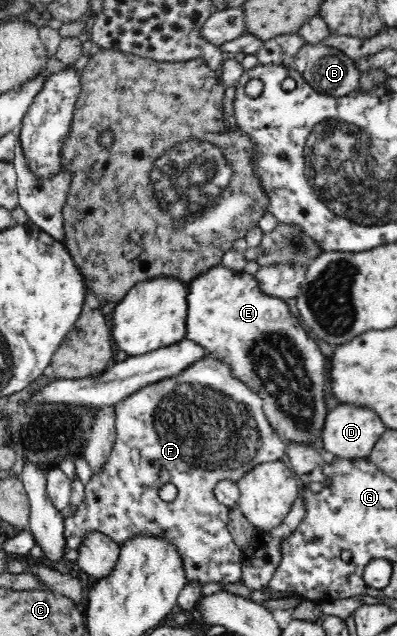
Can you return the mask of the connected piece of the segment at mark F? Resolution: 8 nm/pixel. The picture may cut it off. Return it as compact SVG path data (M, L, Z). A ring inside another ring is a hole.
M201 356L179 373L153 383L145 384L125 399L119 401L119 403L116 403L112 409L114 412L116 438L109 454L109 459L103 465L104 471L101 474L91 477L89 482L84 485L84 500L78 505L76 512L72 517L64 519L63 537L66 545L71 547L71 549L77 549L79 542L82 540L82 535L87 530L99 531L117 543L121 543L123 540L129 539L133 534L139 532L147 532L147 534L153 534L153 536L159 534L159 536L165 536L171 542L175 542L175 546L177 546L177 550L179 550L179 554L183 558L183 567L187 581L189 579L198 579L202 584L207 583L207 581L220 581L224 584L239 582L242 551L228 530L229 507L223 506L217 501L215 494L213 494L213 489L223 479L236 482L241 476L247 474L247 471L251 471L253 467L258 466L259 463L270 462L276 459L286 460L286 445L282 442L282 438L274 432L270 424L267 423L265 414L263 413L262 399L251 388L241 383L222 360L217 360L212 356ZM165 483L173 483L177 487L177 497L171 503L163 502L157 495L159 487L165 485Z

